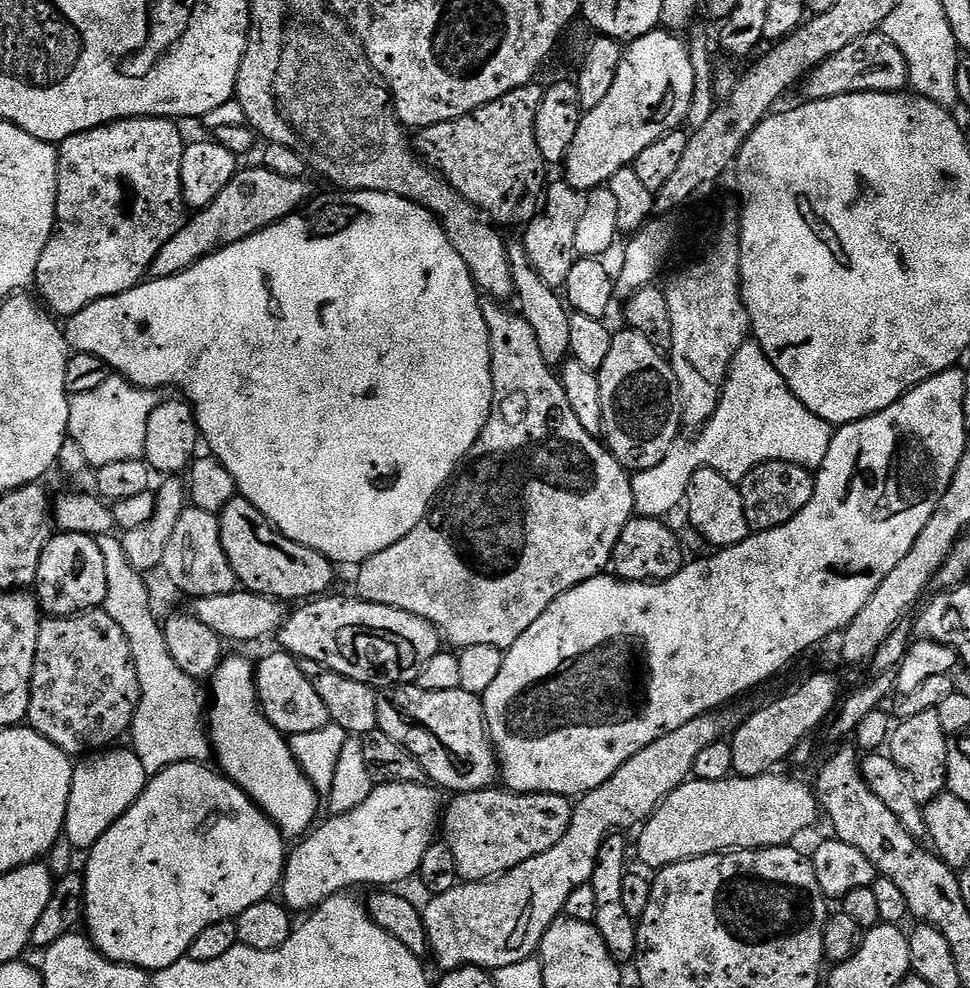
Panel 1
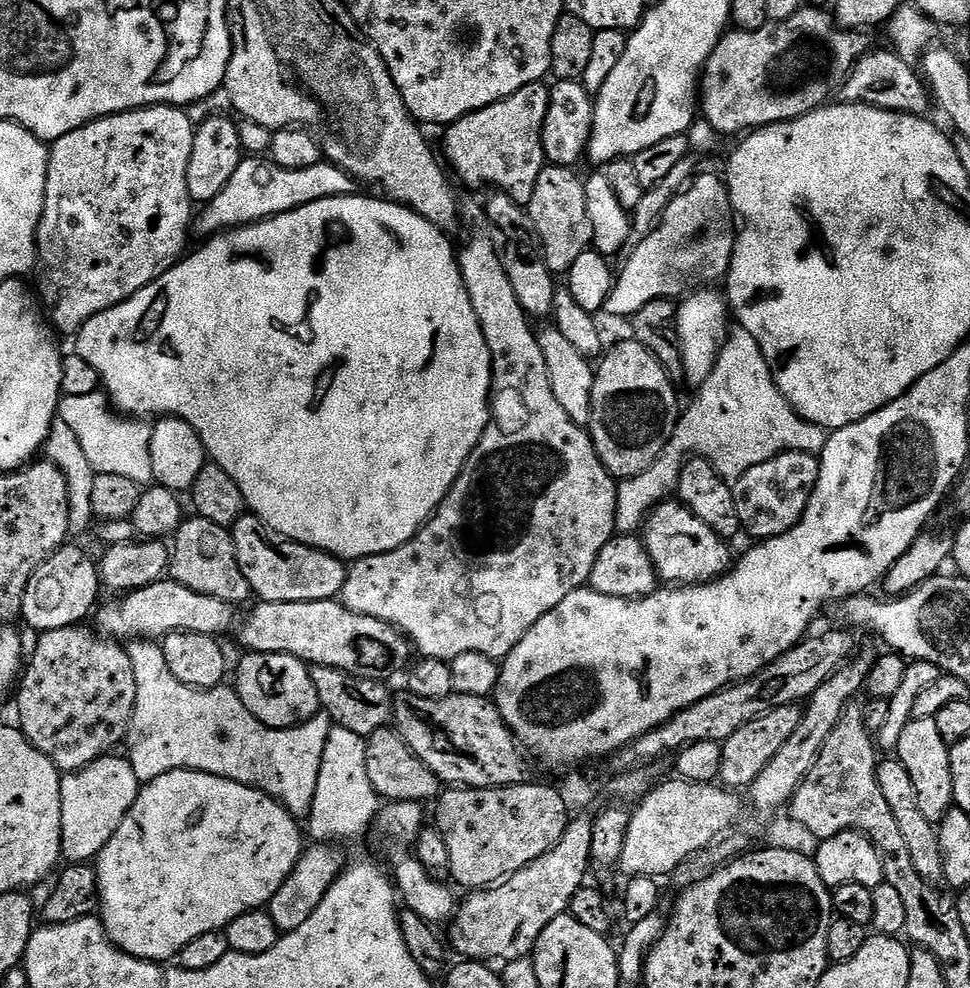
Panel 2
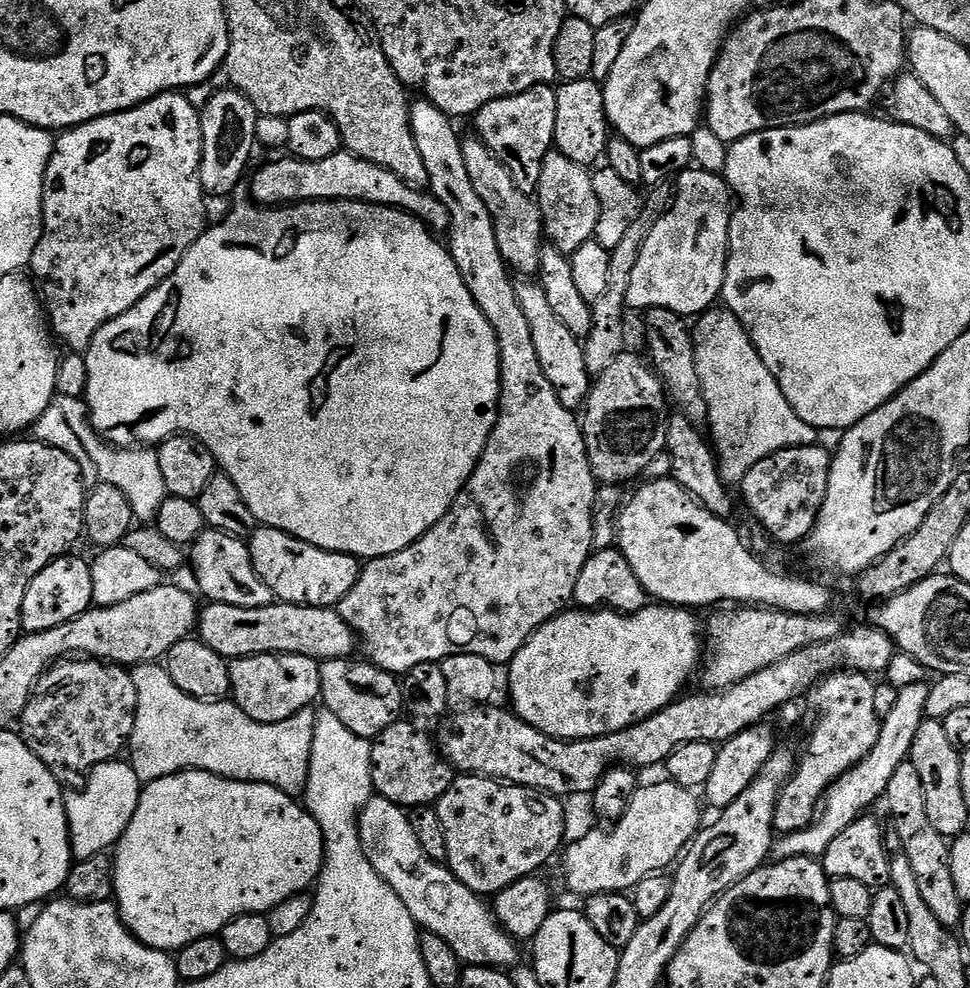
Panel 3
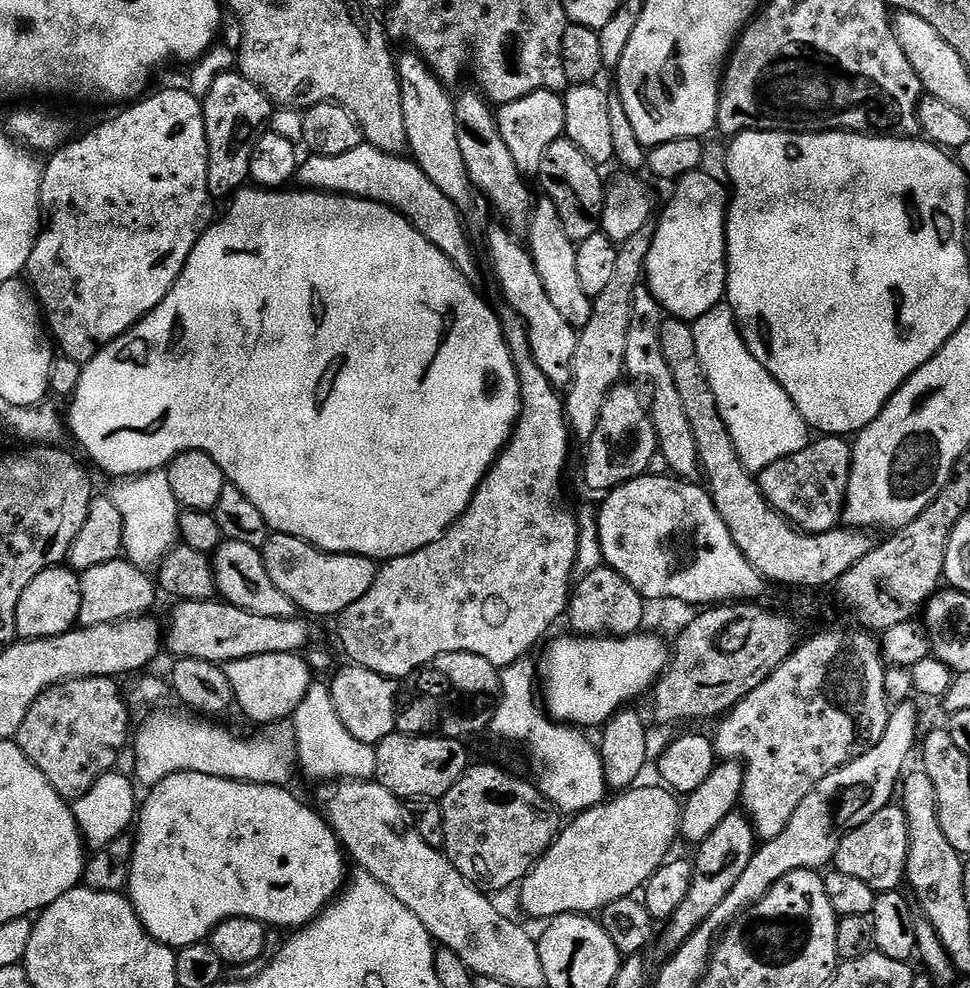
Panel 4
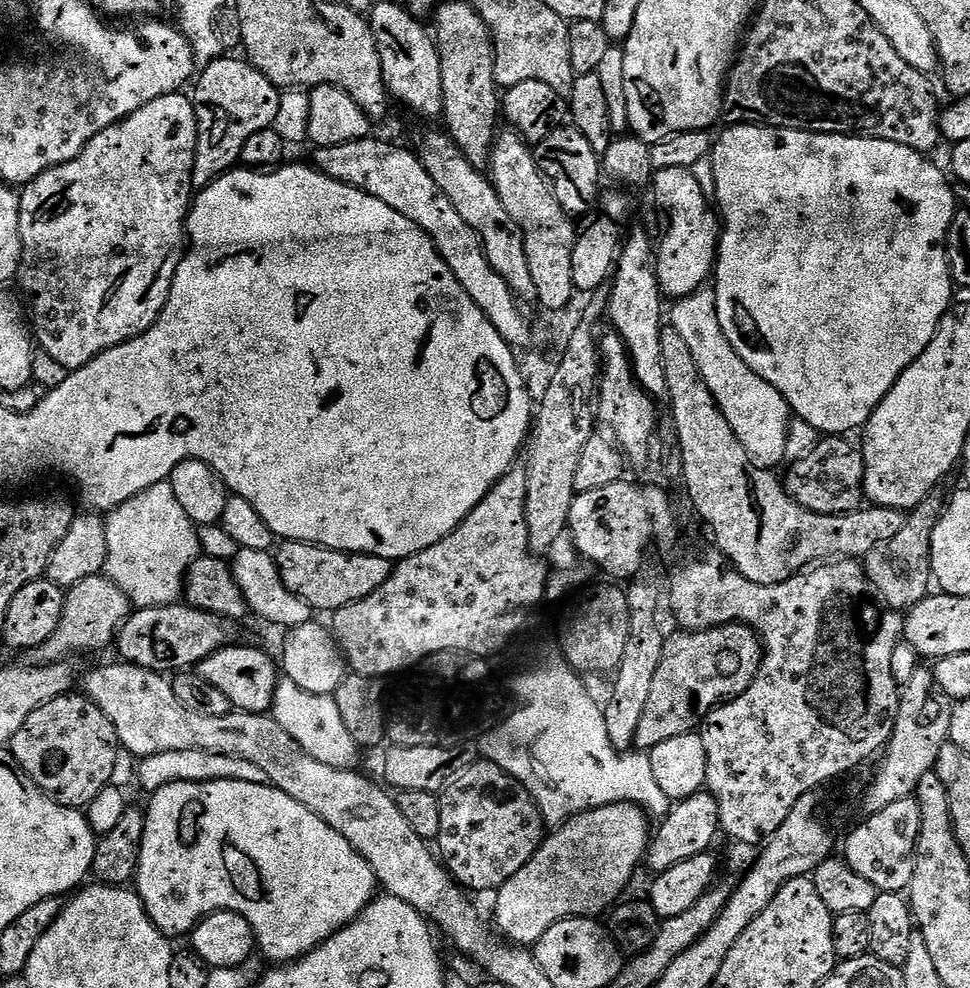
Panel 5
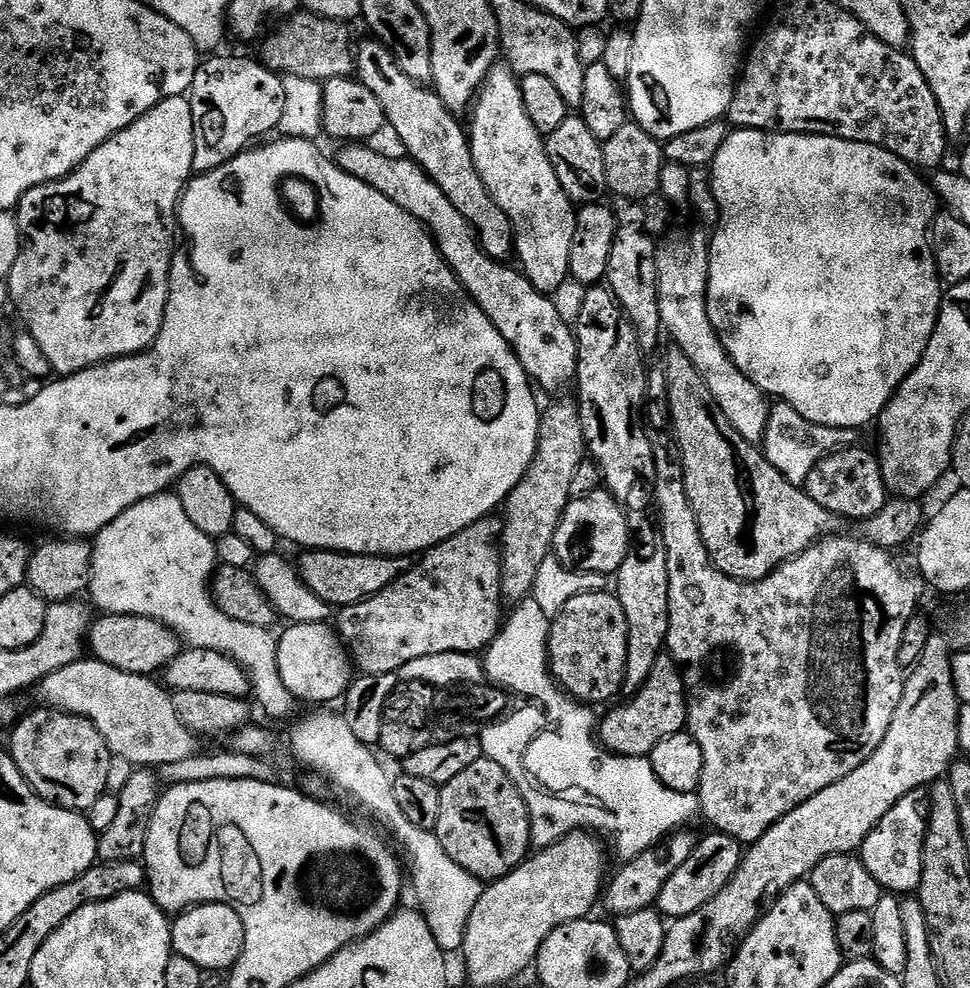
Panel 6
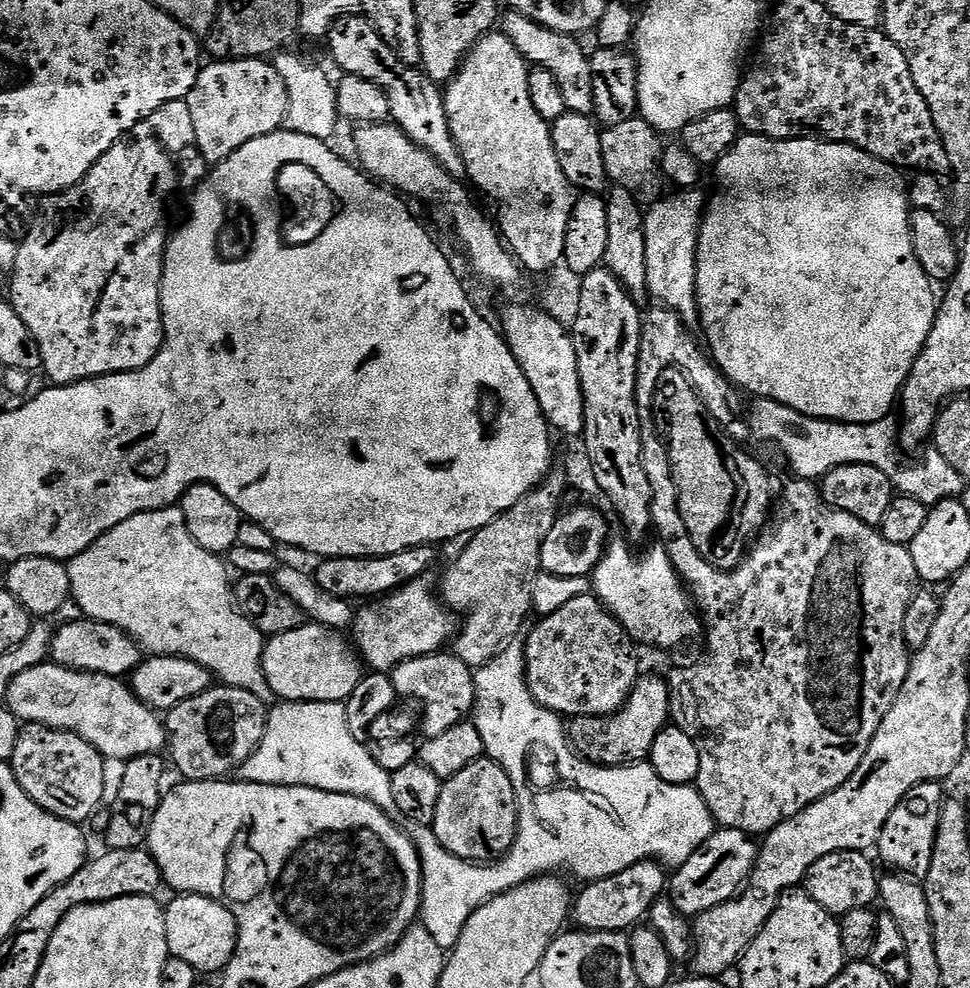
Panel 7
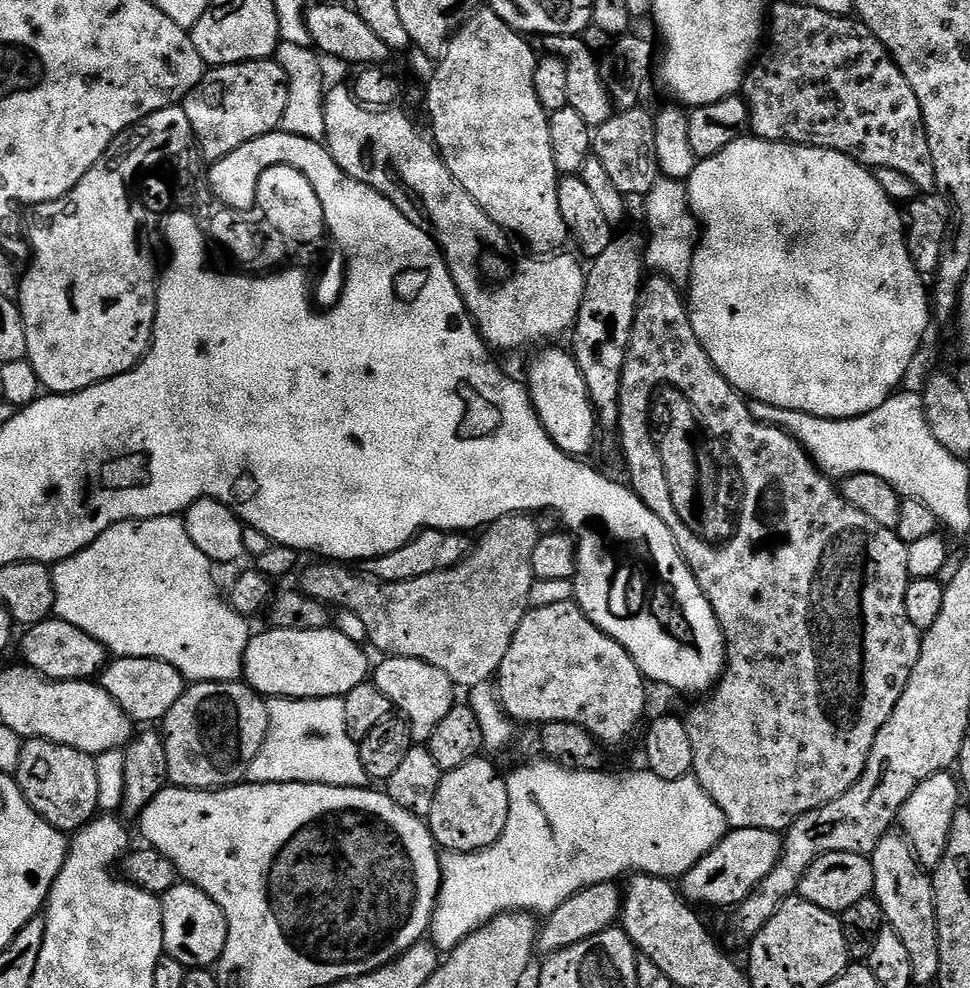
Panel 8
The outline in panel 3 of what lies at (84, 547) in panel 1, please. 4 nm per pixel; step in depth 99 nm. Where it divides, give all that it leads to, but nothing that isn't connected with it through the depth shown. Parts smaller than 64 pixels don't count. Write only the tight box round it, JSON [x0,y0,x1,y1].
[21,554,94,633]

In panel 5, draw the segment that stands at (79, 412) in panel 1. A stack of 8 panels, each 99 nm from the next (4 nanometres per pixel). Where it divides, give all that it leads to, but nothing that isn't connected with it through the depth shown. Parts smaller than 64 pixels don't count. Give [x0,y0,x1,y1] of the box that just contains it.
[103,482,201,608]

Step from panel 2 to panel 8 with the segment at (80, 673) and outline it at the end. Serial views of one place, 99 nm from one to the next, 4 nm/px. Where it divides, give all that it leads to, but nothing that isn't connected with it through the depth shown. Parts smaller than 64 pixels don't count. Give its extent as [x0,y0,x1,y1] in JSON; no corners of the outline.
[14,739,98,834]

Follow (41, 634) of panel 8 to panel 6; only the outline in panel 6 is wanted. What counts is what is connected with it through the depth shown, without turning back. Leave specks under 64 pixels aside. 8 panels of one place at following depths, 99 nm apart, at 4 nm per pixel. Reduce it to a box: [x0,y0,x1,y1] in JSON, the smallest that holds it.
[86,614,182,677]

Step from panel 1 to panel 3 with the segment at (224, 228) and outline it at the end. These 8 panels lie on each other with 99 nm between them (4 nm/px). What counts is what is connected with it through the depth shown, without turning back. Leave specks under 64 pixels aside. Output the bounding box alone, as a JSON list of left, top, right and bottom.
[251,150,452,233]

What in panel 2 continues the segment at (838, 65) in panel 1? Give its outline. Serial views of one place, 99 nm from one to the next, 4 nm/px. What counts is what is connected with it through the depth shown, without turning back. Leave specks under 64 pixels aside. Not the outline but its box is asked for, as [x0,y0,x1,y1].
[838,50,934,117]

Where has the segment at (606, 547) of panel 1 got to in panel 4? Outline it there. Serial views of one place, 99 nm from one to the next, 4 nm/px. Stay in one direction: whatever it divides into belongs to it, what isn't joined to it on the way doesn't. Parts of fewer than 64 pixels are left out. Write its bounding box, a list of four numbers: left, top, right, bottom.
[338,50,580,677]

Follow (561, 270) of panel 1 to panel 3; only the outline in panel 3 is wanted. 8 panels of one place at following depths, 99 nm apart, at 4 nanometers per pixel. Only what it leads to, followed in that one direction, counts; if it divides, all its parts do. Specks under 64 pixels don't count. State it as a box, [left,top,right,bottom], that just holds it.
[534,152,600,254]

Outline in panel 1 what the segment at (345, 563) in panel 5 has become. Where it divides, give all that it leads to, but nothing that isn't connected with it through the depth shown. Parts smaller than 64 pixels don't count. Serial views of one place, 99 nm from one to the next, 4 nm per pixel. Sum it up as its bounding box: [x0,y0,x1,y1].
[219,495,334,602]

